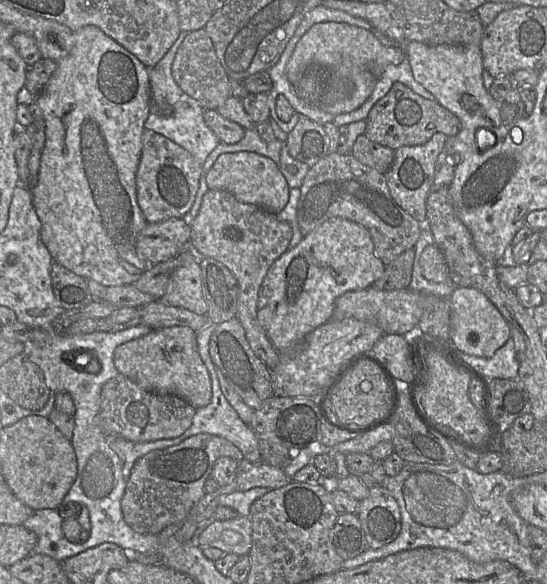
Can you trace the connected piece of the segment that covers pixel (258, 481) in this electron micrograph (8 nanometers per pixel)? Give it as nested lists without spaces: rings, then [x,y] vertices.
[[[258,463],[239,471],[236,480],[236,491],[247,491],[255,487],[278,489],[291,483],[293,478],[288,477],[281,468],[266,463]]]

